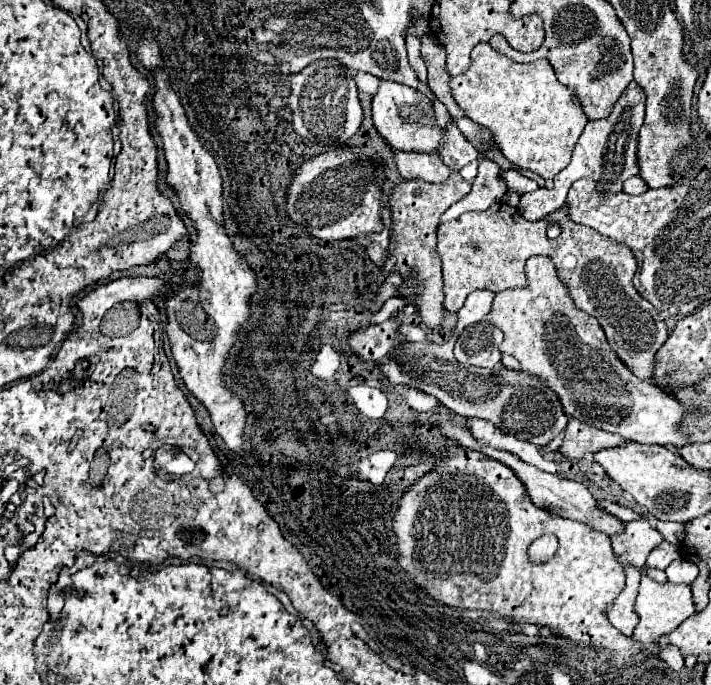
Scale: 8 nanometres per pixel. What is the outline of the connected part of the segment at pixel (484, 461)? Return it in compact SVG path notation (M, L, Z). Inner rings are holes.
M440 451L444 457L436 463L432 473L424 475L410 487L410 491L400 499L398 511L392 519L394 533L398 537L400 567L408 577L438 603L460 609L498 611L504 617L512 617L516 623L560 629L560 635L566 635L572 641L580 641L596 649L608 649L612 653L610 663L614 667L622 669L634 665L640 647L630 637L622 635L606 615L606 607L622 593L626 579L624 567L620 567L620 563L616 563L616 555L612 555L610 537L578 521L548 515L548 511L532 505L524 491L524 483L520 483L516 473L510 467L504 467L504 463L490 459L480 451ZM544 533L554 533L560 547L548 563L532 565L526 549Z

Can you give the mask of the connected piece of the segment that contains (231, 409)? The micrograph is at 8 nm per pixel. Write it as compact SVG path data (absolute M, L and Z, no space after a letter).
M142 31L136 55L148 71L154 71L156 77L154 111L158 119L156 129L162 135L162 147L168 161L166 183L178 191L180 209L190 215L198 225L198 239L190 251L190 261L194 267L202 269L202 279L196 287L184 287L176 295L166 297L166 335L170 339L172 355L186 387L210 411L214 431L236 455L242 455L246 409L242 397L226 389L222 381L222 369L228 361L230 349L240 339L240 331L250 325L252 293L256 293L260 279L246 261L246 257L234 249L234 243L224 229L224 197L218 165L214 157L202 147L196 133L190 129L180 99L170 87L168 75L162 71L160 49L150 31Z

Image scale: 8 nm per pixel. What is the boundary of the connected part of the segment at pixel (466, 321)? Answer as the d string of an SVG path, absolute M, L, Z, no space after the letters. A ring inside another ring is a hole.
M478 289L474 293L468 295L464 307L458 311L458 325L456 325L456 333L454 337L468 325L482 321L486 317L486 313L492 309L492 299L496 297L494 291L488 289Z

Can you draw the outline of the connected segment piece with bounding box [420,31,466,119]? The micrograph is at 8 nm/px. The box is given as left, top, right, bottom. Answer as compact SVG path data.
M432 31L420 41L420 54L427 67L428 85L436 97L446 105L452 119L462 119L464 109L454 100L450 87L450 75L446 69L446 51Z

